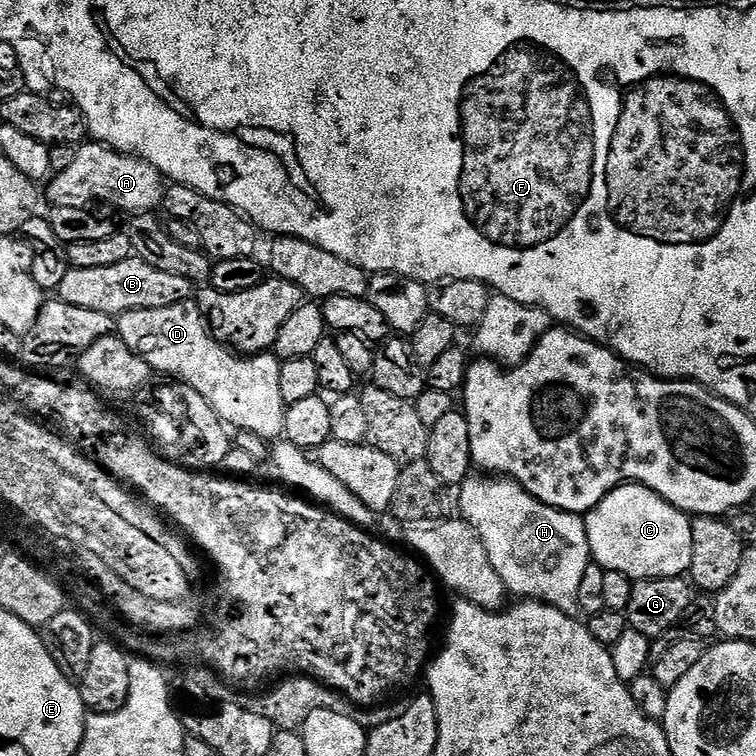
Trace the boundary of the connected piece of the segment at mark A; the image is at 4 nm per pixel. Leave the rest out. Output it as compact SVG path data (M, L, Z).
M85 142L76 148L74 163L67 170L55 173L46 187L46 200L52 206L86 208L100 203L121 208L124 214L135 214L156 212L163 205L166 181L157 168L142 158L115 152L104 144Z

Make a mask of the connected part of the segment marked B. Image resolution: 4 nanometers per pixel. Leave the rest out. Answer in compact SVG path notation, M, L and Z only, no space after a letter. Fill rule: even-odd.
M133 254L126 262L118 262L115 266L101 266L95 270L69 267L66 278L60 283L58 296L70 306L82 306L85 310L98 310L119 318L130 310L154 310L191 301L194 286L186 278L157 270L150 262L142 262L142 258Z

